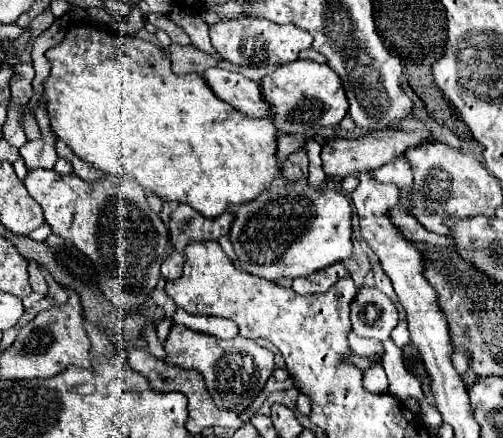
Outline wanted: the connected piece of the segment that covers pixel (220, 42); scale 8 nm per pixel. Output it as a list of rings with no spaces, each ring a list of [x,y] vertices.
[[[239,16],[235,20],[219,20],[209,24],[209,36],[215,50],[229,62],[239,66],[249,64],[287,64],[295,62],[297,54],[305,48],[311,48],[311,34],[293,24],[275,24],[265,18],[249,18]]]

